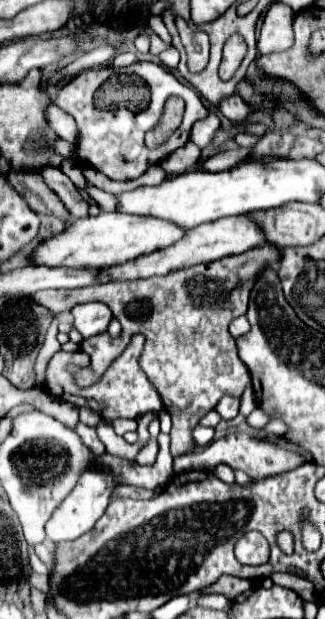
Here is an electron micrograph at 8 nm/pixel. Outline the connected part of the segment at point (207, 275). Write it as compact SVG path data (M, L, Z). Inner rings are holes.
M267 244L243 254L197 264L163 278L155 276L133 282L93 284L75 290L43 290L33 294L31 300L49 308L53 314L59 314L59 306L63 304L85 304L89 300L109 304L113 316L121 322L123 334L121 338L99 336L99 340L91 340L91 344L81 344L81 350L91 356L91 368L111 364L111 360L125 350L133 334L141 332L145 336L143 372L151 386L157 388L165 410L173 420L171 454L181 456L195 446L193 428L199 420L211 412L223 396L241 398L251 382L249 370L237 356L235 338L229 334L229 322L247 312L249 292L261 268L277 264L279 258L279 248Z

